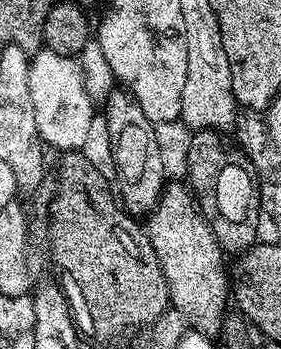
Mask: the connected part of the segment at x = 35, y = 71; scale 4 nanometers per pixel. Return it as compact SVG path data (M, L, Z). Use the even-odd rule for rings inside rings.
M42 47L29 61L29 81L31 107L35 110L35 126L42 145L50 149L61 148L62 153L84 149L93 132L95 103L84 88L84 70L80 59L60 56Z

